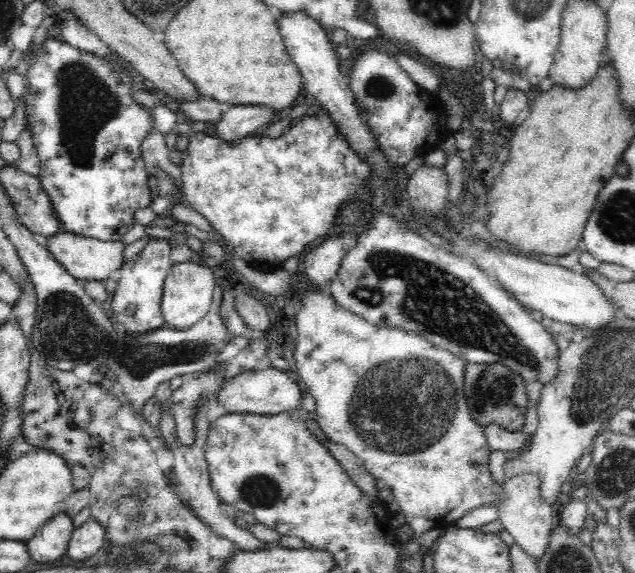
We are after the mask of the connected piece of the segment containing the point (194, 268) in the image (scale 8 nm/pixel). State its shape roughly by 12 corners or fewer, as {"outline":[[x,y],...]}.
{"outline":[[208,262],[173,263],[160,312],[172,330],[194,326],[212,304]]}

